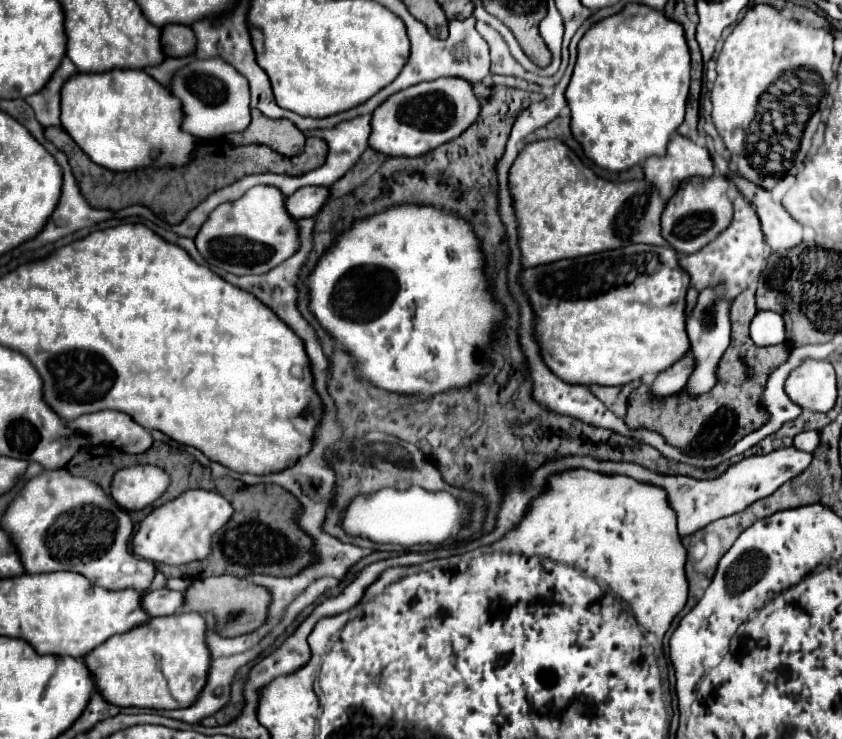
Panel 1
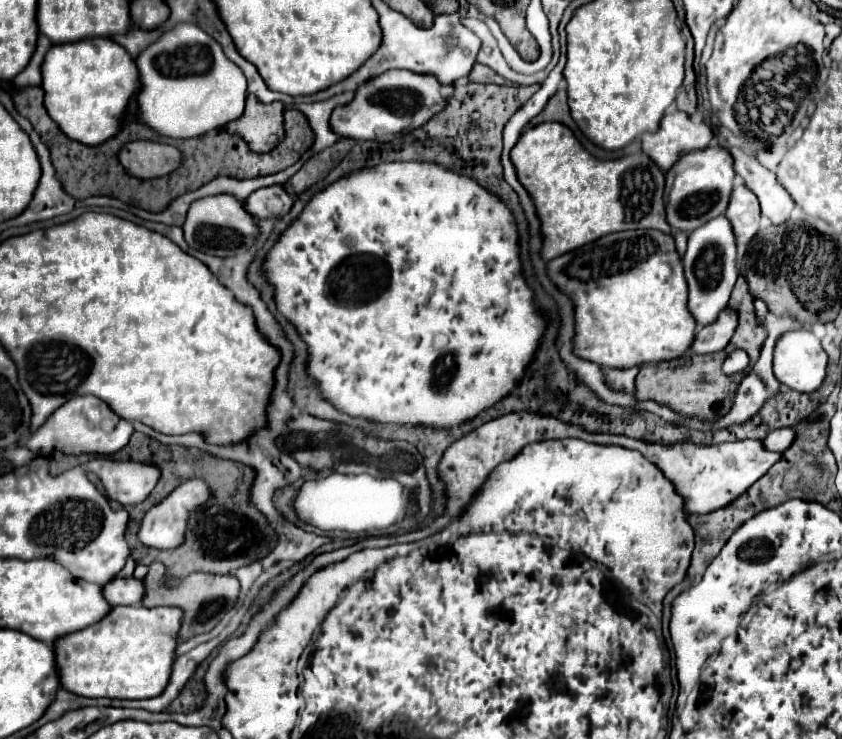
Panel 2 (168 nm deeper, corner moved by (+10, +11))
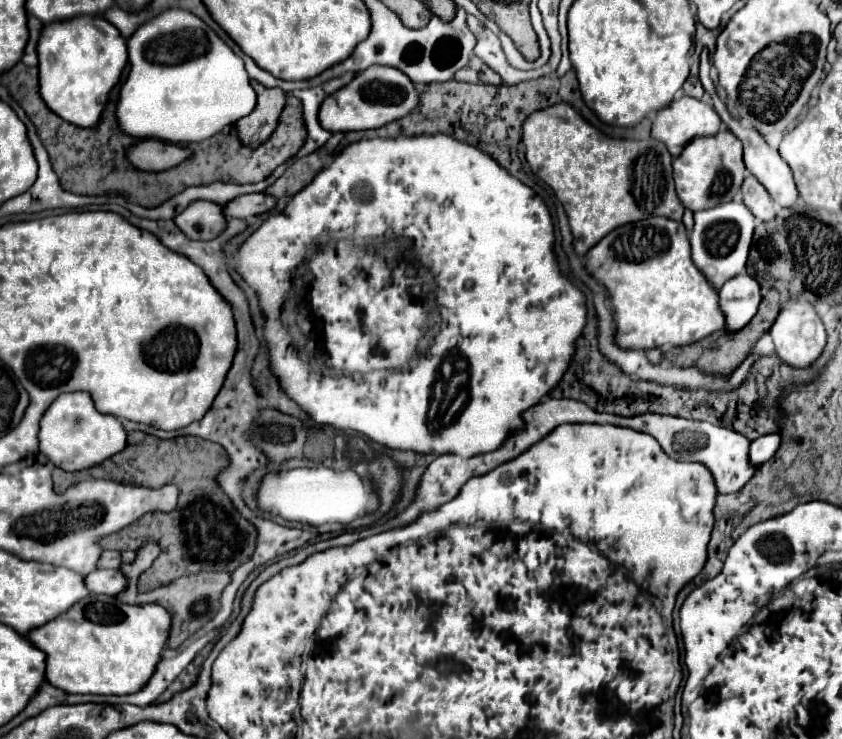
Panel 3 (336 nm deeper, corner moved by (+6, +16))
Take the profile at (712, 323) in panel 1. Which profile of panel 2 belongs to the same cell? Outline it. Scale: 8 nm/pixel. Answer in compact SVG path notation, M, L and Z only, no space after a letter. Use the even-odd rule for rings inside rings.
M714 217L714 221L708 221L702 229L694 229L694 233L688 235L688 249L682 261L690 289L690 311L700 325L708 325L728 305L730 293L738 279L738 249L728 217Z

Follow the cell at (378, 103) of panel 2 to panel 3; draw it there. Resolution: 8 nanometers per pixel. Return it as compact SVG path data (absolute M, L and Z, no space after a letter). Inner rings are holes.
M374 66L358 74L348 86L328 96L320 106L320 124L330 132L350 132L350 130L370 130L382 128L394 120L404 118L418 106L420 90L418 86L398 68Z

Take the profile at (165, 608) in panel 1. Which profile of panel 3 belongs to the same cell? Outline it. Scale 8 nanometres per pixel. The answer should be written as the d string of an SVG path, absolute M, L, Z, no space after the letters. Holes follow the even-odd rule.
M94 570L86 576L86 584L94 594L118 596L128 586L128 578L120 570Z

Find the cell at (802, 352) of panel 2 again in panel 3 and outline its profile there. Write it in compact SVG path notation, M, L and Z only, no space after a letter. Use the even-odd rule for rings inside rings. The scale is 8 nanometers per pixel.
M784 298L784 306L774 326L770 328L770 336L774 338L776 356L792 368L808 368L812 366L826 348L826 330L822 320L818 318L812 304L798 302L792 298Z

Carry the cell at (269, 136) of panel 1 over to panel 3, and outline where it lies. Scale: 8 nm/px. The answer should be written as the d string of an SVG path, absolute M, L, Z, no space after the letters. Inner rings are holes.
M252 82L252 88L258 96L256 108L236 122L236 130L244 146L258 148L268 142L268 138L276 130L278 118L286 104L286 94L280 88L264 88L258 82Z

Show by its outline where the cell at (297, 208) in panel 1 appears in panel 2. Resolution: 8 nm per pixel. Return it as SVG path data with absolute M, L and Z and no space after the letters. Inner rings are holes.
M272 185L272 187L264 187L264 189L254 191L244 201L244 207L254 219L260 221L260 219L272 219L272 217L286 215L292 207L292 199L284 191L282 185Z

